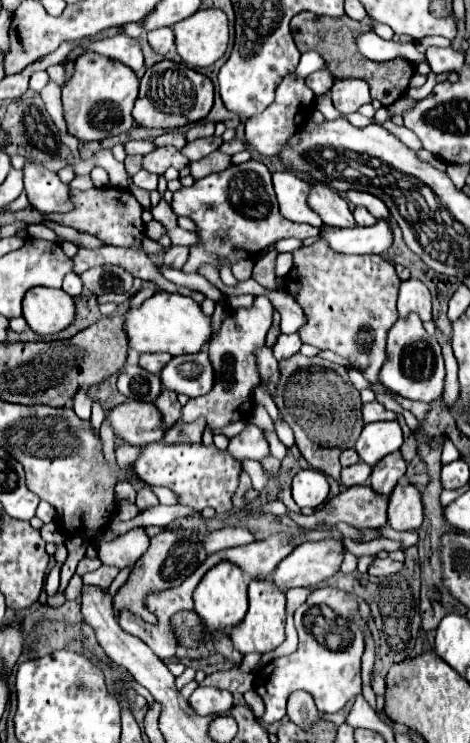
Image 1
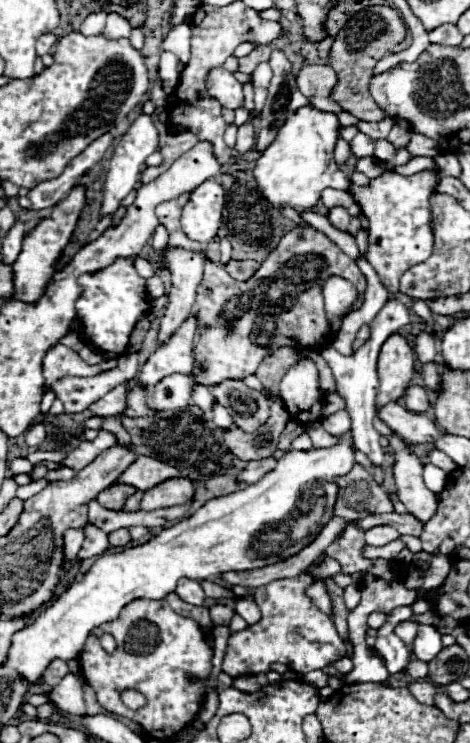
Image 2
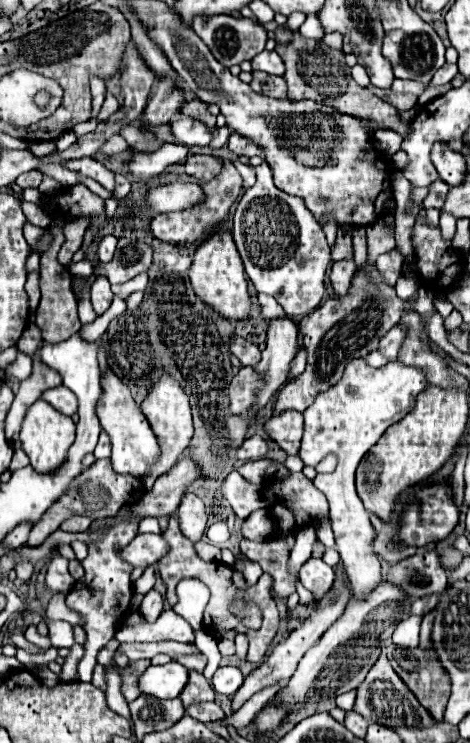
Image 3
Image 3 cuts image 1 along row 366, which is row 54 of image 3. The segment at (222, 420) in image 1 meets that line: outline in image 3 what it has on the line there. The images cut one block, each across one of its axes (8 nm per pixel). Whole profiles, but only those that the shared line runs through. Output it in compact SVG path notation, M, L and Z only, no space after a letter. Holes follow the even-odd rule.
M218 14L216 18L194 18L192 28L204 40L204 44L208 44L216 60L222 62L226 68L240 64L244 60L252 60L256 54L264 50L264 44L268 40L268 30L260 22L250 18L232 18L226 14Z

